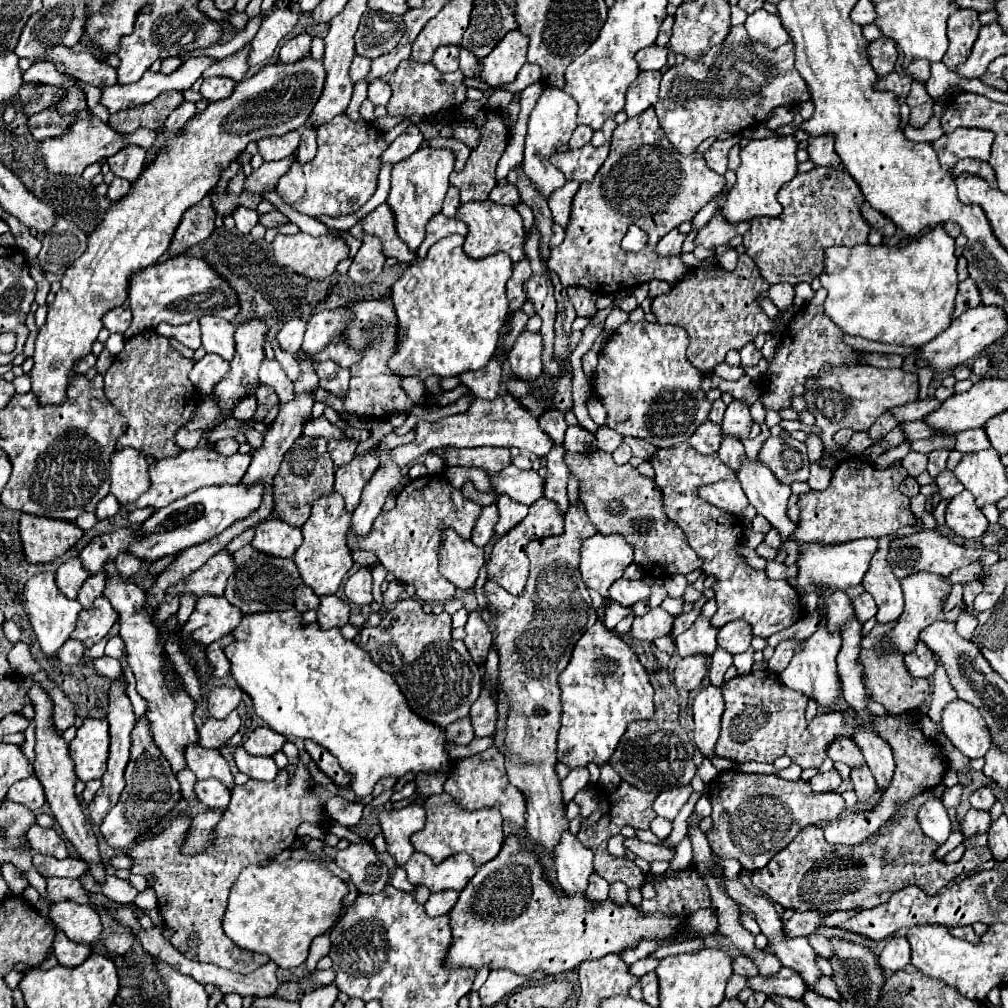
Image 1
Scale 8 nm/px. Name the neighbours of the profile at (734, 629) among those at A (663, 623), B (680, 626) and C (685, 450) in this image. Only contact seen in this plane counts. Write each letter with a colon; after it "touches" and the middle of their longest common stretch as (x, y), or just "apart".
A: apart
B: apart
C: touches (740, 619)

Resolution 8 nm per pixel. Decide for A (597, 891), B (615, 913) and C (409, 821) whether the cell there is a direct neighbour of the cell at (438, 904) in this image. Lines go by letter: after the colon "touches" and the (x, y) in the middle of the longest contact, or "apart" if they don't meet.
A: apart
B: touches (455, 904)
C: apart

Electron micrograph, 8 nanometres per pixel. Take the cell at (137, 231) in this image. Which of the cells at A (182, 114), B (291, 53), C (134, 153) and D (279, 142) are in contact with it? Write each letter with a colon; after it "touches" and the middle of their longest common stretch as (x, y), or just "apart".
A: touches (185, 125)
B: touches (295, 62)
C: touches (139, 175)
D: touches (277, 135)

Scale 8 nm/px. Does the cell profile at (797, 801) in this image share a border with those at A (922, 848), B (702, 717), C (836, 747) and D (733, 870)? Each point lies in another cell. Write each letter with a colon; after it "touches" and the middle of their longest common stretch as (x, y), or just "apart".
A: touches (785, 846)
B: touches (727, 769)
C: apart
D: touches (729, 858)

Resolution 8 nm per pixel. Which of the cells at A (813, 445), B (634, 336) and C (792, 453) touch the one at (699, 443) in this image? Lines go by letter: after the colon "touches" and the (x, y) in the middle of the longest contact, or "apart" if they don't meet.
A: apart
B: touches (697, 427)
C: apart

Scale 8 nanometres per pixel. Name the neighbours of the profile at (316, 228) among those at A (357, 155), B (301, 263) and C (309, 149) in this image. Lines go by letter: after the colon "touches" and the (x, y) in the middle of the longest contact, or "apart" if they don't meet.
A: touches (293, 207)
B: touches (320, 235)
C: apart

